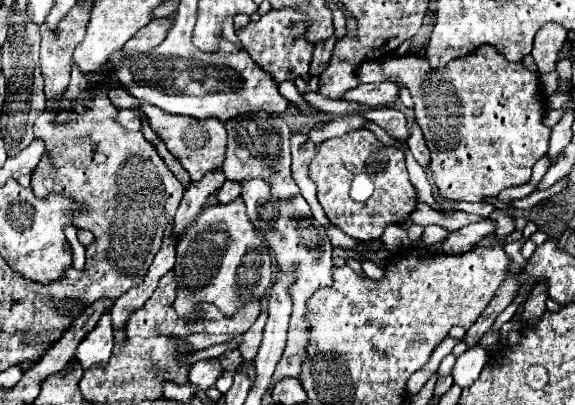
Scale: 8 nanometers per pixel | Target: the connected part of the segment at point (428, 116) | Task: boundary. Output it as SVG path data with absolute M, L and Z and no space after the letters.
M482 45L478 47L470 57L464 57L464 59L452 60L452 63L448 63L446 67L440 67L440 69L430 69L426 59L420 57L420 55L404 55L404 57L396 57L396 55L382 55L380 59L372 59L368 63L360 63L360 69L356 69L356 79L360 79L360 83L380 83L380 81L388 81L390 77L396 77L400 81L404 81L412 93L412 99L414 99L414 107L416 107L416 123L418 127L422 129L424 133L424 139L426 139L426 145L430 149L430 171L432 171L432 179L434 179L434 185L440 193L440 197L444 199L450 199L450 201L482 201L484 197L488 199L494 199L502 189L506 187L516 187L516 185L524 185L530 181L530 175L532 175L532 165L546 155L548 151L548 139L550 139L550 129L542 123L542 117L546 113L546 103L542 101L542 91L540 91L540 85L538 85L538 77L532 75L528 69L522 67L522 63L510 63L506 61L502 55L498 55L498 51L492 47L492 45Z

